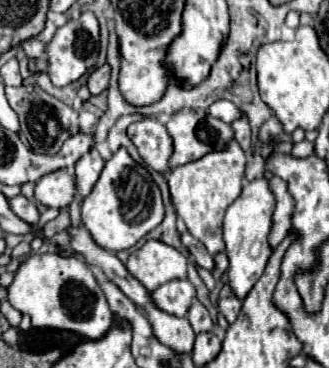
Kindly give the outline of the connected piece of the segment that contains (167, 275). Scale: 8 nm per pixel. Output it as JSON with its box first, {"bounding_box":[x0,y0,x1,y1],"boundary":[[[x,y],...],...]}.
{"bounding_box":[125,239,187,291],"boundary":[[[149,239],[141,249],[131,253],[125,267],[149,291],[167,281],[187,277],[187,259],[177,249],[155,239]]]}

